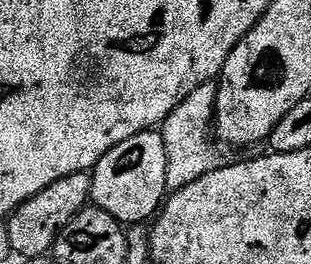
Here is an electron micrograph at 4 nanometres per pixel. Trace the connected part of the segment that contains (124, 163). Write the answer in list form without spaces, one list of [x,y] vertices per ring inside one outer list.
[[[149,130],[118,142],[99,160],[90,173],[92,177],[91,203],[106,210],[125,226],[151,221],[159,213],[169,195],[168,158],[166,142],[159,131]]]

